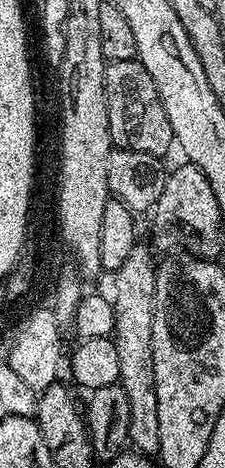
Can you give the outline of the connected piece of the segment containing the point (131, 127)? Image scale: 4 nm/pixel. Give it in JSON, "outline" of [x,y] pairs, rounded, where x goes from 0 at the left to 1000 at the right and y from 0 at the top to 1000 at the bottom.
{"outline":[[[613,124],[489,130],[458,158],[458,179],[484,233],[484,284],[498,308],[524,318],[724,335],[724,329],[769,314],[778,286],[769,267],[751,267],[733,224],[716,224],[698,182],[680,165],[662,165],[662,147],[644,147],[644,139],[627,139]]]}

